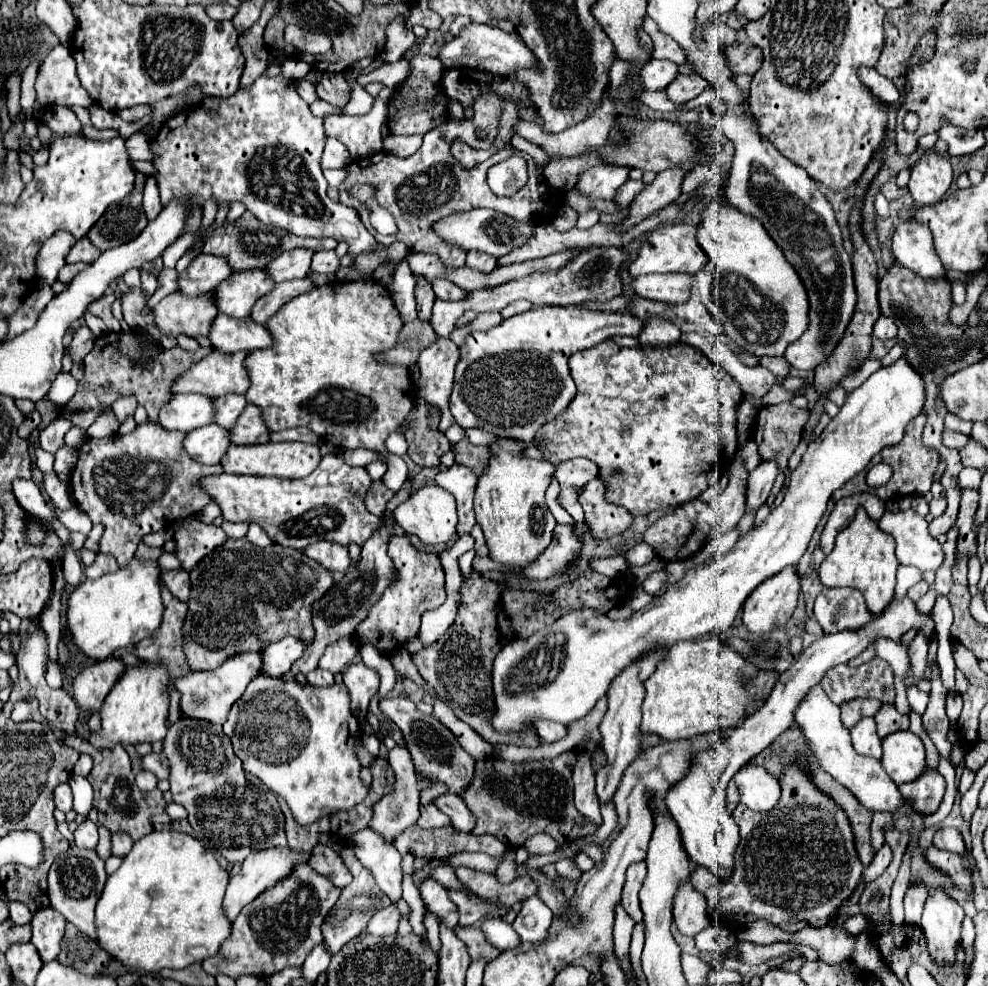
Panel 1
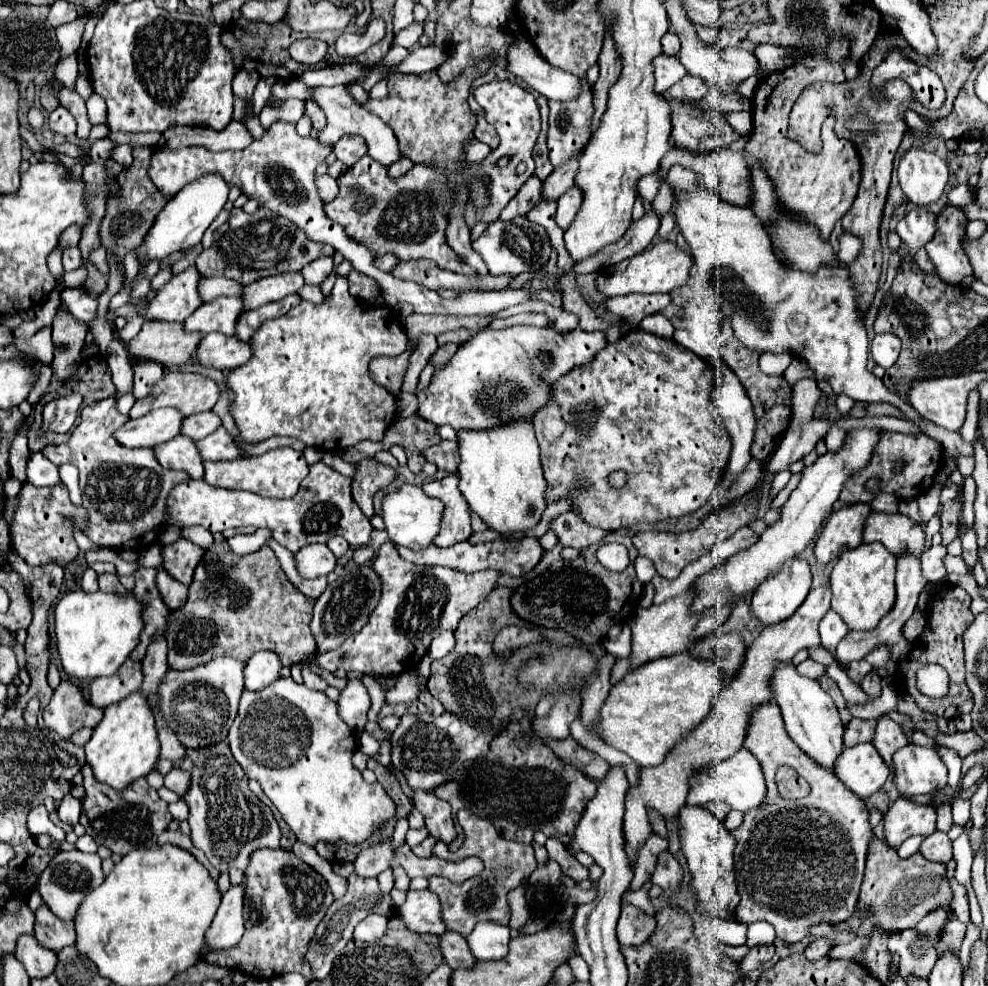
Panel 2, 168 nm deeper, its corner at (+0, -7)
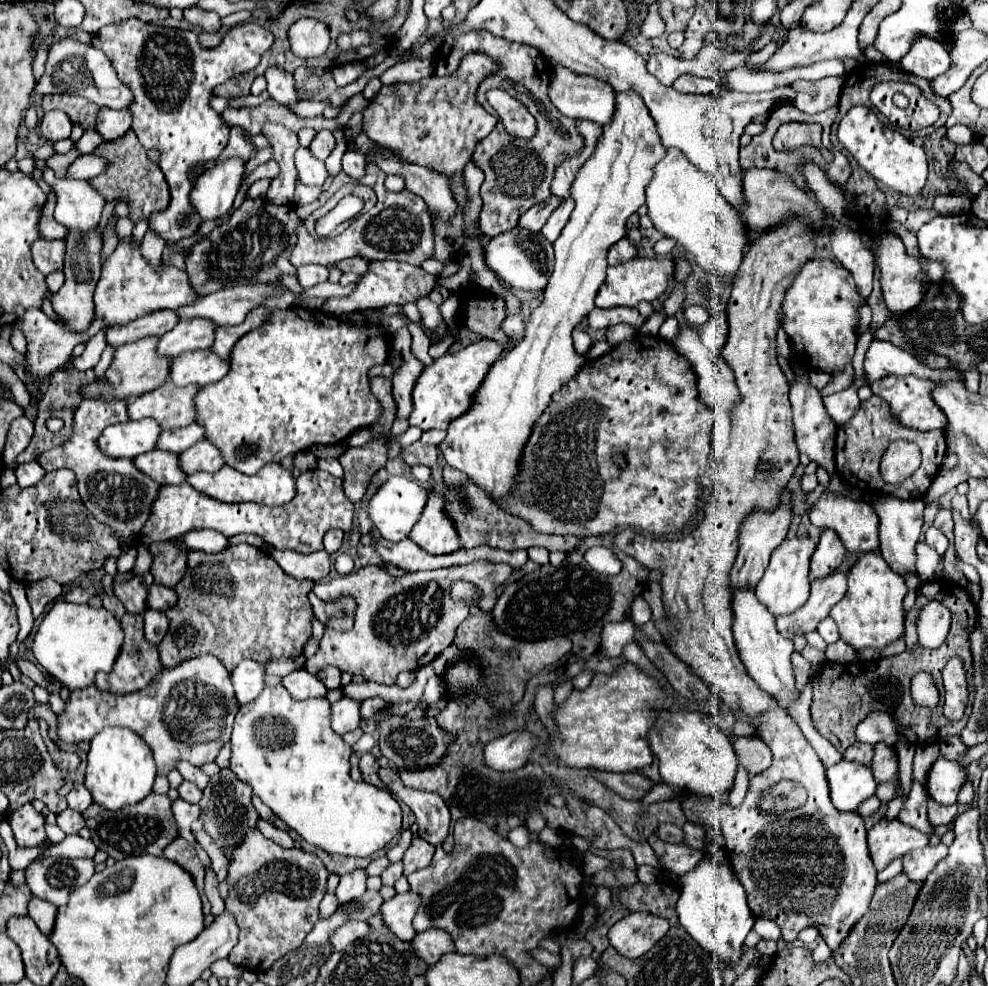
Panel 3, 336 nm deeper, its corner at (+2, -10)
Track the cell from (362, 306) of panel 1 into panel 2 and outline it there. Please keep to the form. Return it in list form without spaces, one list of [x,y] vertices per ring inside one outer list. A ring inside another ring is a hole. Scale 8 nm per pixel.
[[[338,275],[331,295],[321,304],[303,300],[291,312],[267,320],[251,336],[253,358],[229,372],[229,386],[235,392],[231,414],[241,436],[257,444],[271,436],[293,436],[307,446],[341,452],[361,440],[383,440],[389,424],[397,418],[397,398],[387,388],[377,386],[367,372],[373,356],[397,356],[407,348],[407,336],[393,308],[387,304],[362,304],[349,293],[347,277]]]

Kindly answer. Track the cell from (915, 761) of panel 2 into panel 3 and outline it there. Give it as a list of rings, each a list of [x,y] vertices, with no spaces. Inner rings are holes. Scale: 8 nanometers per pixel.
[[[939,757],[927,775],[925,789],[937,803],[953,805],[957,803],[957,795],[967,779],[967,769],[963,769],[959,763],[947,761],[945,757]]]

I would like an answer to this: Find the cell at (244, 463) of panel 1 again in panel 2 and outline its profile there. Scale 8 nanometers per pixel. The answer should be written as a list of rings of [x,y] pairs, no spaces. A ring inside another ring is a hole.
[[[275,448],[261,456],[239,456],[231,462],[207,462],[205,464],[205,482],[211,486],[231,488],[231,490],[249,490],[267,498],[293,498],[299,490],[299,484],[309,474],[309,464],[301,452],[293,448]]]

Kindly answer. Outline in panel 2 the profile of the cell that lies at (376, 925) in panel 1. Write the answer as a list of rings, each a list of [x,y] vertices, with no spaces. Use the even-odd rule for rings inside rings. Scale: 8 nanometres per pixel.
[[[381,914],[375,916],[367,916],[365,920],[361,920],[355,928],[355,940],[363,940],[363,942],[375,942],[379,940],[379,936],[383,936],[383,932],[387,932],[387,920]]]

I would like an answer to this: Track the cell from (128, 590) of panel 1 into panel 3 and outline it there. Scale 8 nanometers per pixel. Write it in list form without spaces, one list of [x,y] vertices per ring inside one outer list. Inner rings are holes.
[[[59,601],[43,617],[37,635],[33,639],[33,655],[37,663],[69,691],[73,687],[85,689],[95,681],[97,671],[109,673],[119,655],[123,643],[123,631],[119,621],[107,609],[95,609],[91,605],[73,605]]]

